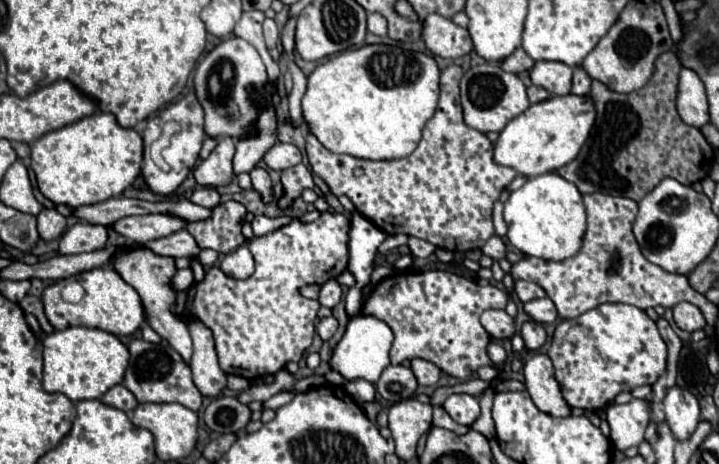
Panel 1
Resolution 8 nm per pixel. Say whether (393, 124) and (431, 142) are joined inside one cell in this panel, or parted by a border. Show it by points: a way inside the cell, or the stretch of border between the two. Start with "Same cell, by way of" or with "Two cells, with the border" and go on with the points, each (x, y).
Two cells, with the border (378, 161), (396, 160), (412, 154), (421, 141), (423, 128), (436, 112), (438, 102)

